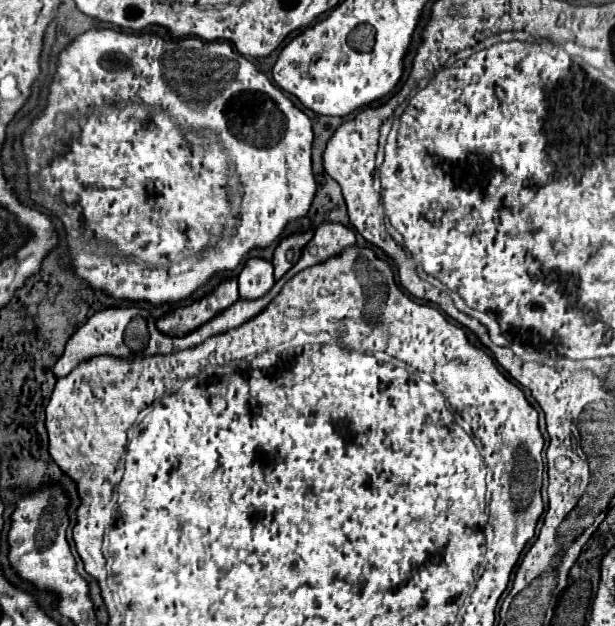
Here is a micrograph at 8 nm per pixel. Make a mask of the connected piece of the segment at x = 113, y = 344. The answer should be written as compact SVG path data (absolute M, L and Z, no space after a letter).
M110 306L110 308L104 308L104 310L98 310L86 324L82 324L74 334L72 338L68 340L66 344L66 350L62 354L62 358L56 362L54 366L54 374L60 378L60 376L66 376L80 360L86 360L90 358L92 354L94 356L100 356L100 354L112 354L112 356L126 356L130 354L130 348L124 344L124 328L126 324L132 320L132 316L140 314L142 308L138 306Z

